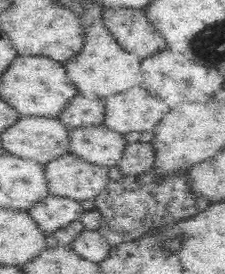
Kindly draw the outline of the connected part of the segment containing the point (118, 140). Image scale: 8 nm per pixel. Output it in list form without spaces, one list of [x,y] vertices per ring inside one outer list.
[[[106,124],[70,129],[71,153],[81,160],[100,166],[116,167],[124,159],[127,144],[132,139],[112,130]]]

